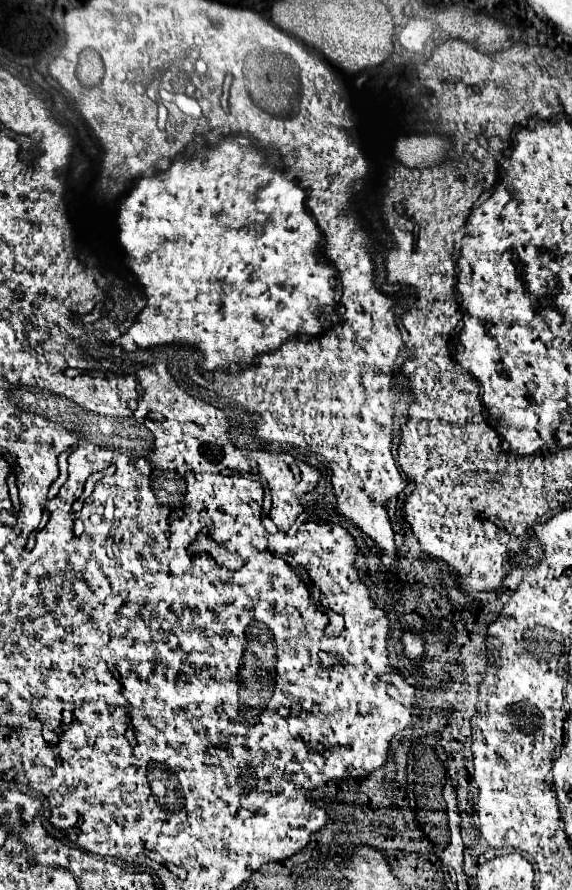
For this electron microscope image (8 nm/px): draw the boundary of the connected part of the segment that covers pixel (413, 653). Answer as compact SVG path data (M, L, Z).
M405 629L403 645L405 645L405 655L407 655L409 659L415 659L415 657L419 657L419 655L423 653L423 643L421 643L421 639L419 639L417 635L413 635L413 633L409 633L409 629Z

